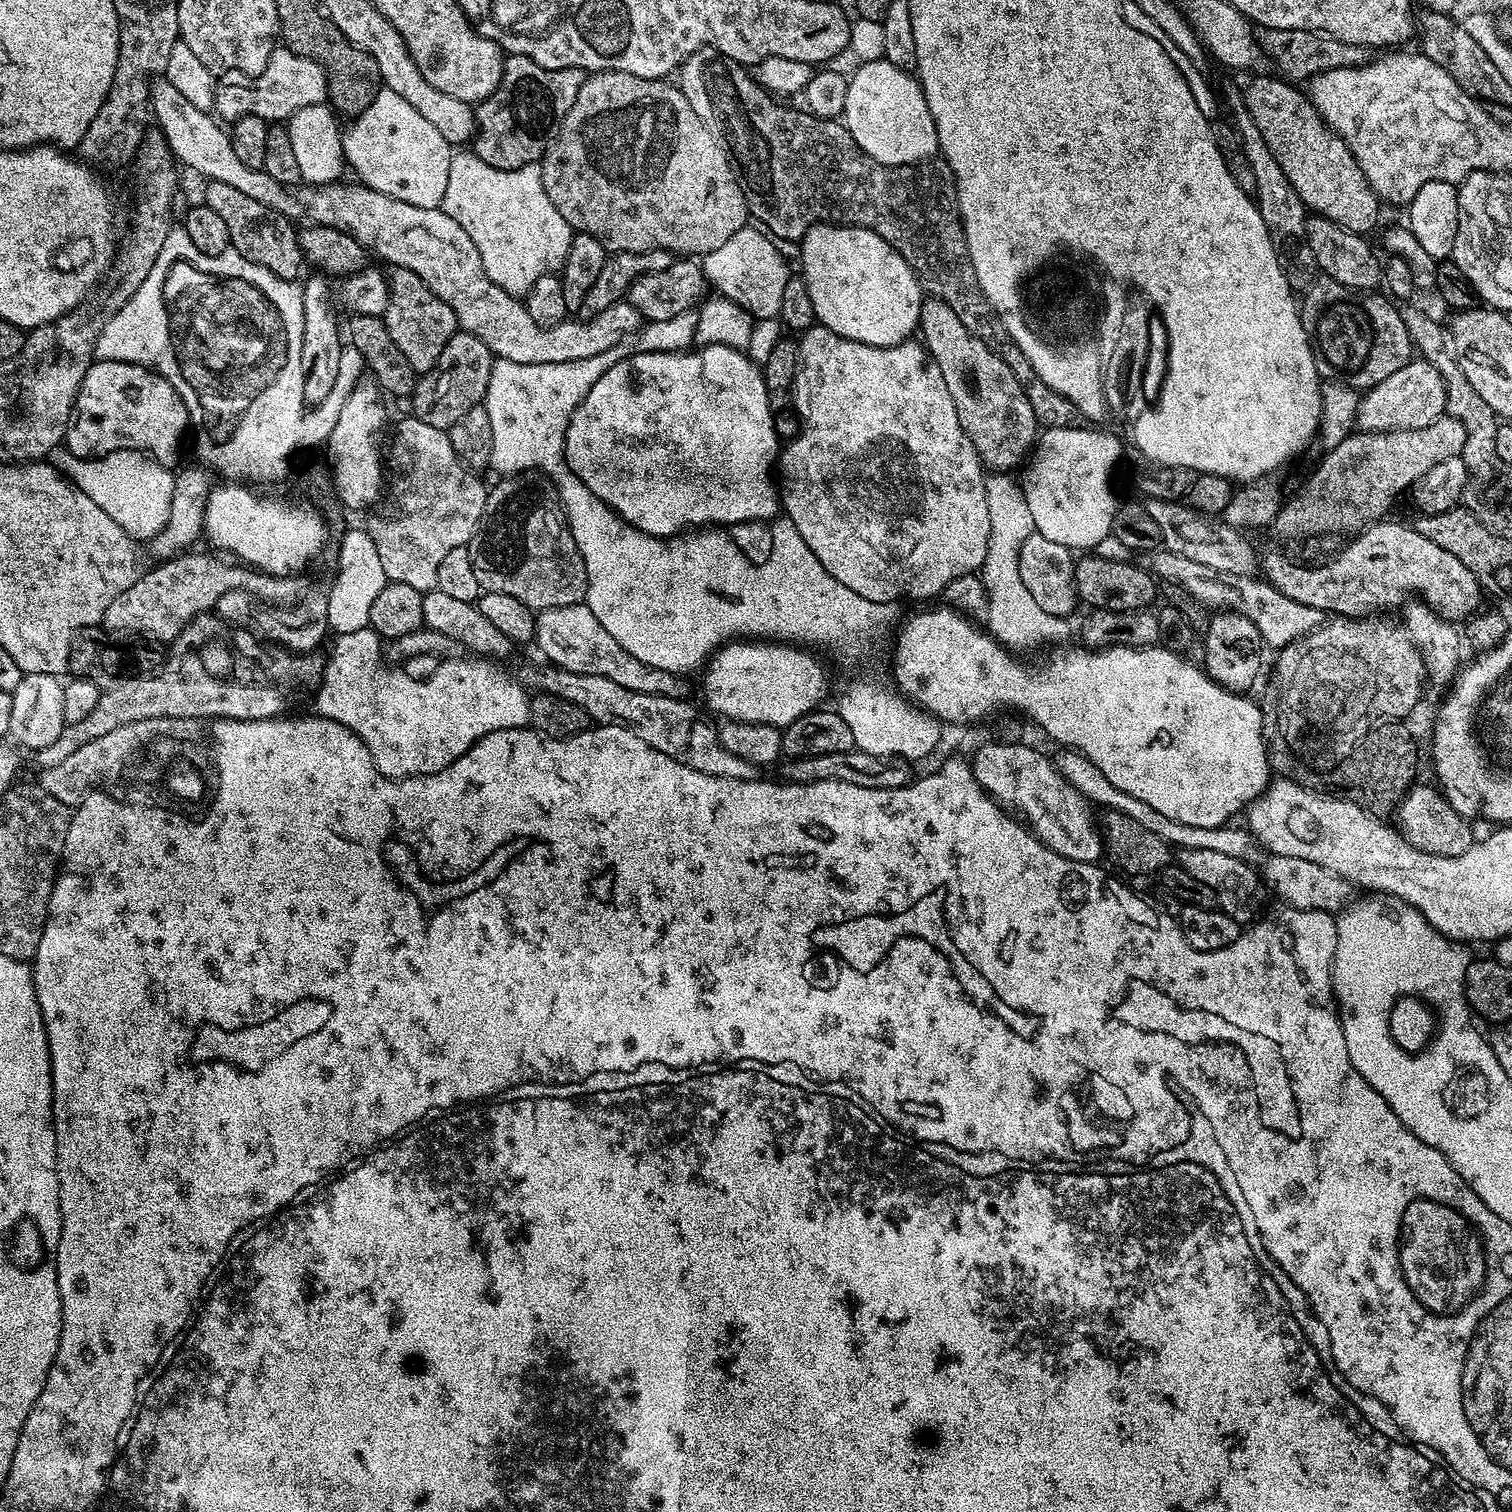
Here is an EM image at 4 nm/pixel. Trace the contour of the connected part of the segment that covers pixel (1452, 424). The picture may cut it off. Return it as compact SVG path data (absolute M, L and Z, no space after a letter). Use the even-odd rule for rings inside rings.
M1447 414L1430 422L1430 426L1422 426L1418 430L1390 430L1389 432L1361 432L1353 431L1338 446L1327 449L1323 453L1320 465L1312 472L1308 485L1301 490L1300 496L1285 503L1276 515L1276 521L1270 525L1273 532L1280 540L1312 540L1315 536L1328 536L1324 544L1331 550L1341 547L1342 542L1355 538L1366 528L1383 521L1388 512L1388 507L1396 500L1399 492L1404 492L1416 485L1424 475L1438 462L1446 462L1455 456L1463 457L1466 446L1466 426L1458 422L1458 418Z

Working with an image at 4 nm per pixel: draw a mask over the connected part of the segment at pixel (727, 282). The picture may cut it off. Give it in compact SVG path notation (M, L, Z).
M746 226L734 234L718 250L707 252L702 257L702 267L709 285L717 288L725 300L733 300L757 321L775 321L782 306L782 293L790 275L788 264L779 252L777 241L767 231L756 226Z

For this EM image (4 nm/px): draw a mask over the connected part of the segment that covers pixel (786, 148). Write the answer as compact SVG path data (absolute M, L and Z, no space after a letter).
M725 59L724 64L714 64L710 68L710 90L712 94L708 94L708 98L712 114L722 114L722 122L718 124L728 128L730 142L738 156L731 160L732 171L736 173L751 219L757 225L763 226L780 242L803 240L814 224L868 228L908 263L916 281L929 297L946 302L958 318L964 316L960 308L972 308L972 304L980 300L984 316L995 316L992 324L1004 328L986 294L982 294L982 286L978 286L978 274L974 274L964 237L964 223L960 220L960 207L956 205L956 189L947 175L935 176L933 165L928 162L903 168L879 164L859 148L848 133L848 127L839 119L821 120L804 110L795 112L792 108L783 108L779 99L773 98L756 83L745 65L733 60Z

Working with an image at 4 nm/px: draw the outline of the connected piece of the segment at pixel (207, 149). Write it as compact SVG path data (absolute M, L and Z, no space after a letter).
M157 75L148 84L148 102L151 115L158 125L160 133L166 138L173 157L183 167L185 164L186 167L193 168L198 175L204 176L205 181L226 182L226 186L234 186L234 190L239 190L240 193L248 195L249 198L254 198L254 202L262 202L262 206L272 208L279 216L287 216L293 222L299 222L305 216L308 219L305 221L312 224L324 224L328 228L337 228L339 232L347 232L371 255L373 252L374 255L389 260L389 265L397 268L414 270L414 274L418 274L418 278L422 278L422 282L426 282L426 286L430 286L433 294L442 302L446 302L446 306L450 306L450 310L454 310L457 325L463 331L482 338L482 342L486 342L486 346L490 346L493 357L509 359L510 362L532 364L574 362L576 359L593 358L596 354L602 354L603 351L610 350L611 347L625 343L628 340L627 336L632 336L635 332L637 335L641 331L642 317L640 312L624 298L617 300L615 304L606 306L606 310L602 310L602 314L597 316L565 318L562 323L556 324L553 328L538 326L538 322L534 322L534 318L530 318L527 308L517 297L506 294L500 286L490 282L490 278L484 272L482 258L478 254L478 246L474 246L470 234L466 234L466 230L462 230L462 226L458 226L458 222L454 222L454 218L450 218L450 214L446 214L443 207L422 209L419 206L412 206L408 202L399 201L398 198L387 197L386 194L365 188L359 182L353 182L353 184L342 184L343 182L305 183L303 186L279 184L274 182L274 178L270 178L270 174L266 174L261 169L246 166L246 162L241 162L238 154L234 154L231 135L225 129L224 132L220 129L222 127L221 121L211 111L196 108L194 102L190 102L190 98L185 98L173 86L167 75Z

